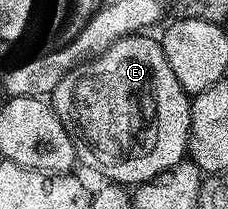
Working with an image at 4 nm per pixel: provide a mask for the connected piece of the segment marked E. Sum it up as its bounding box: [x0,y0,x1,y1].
[51,35,191,187]

